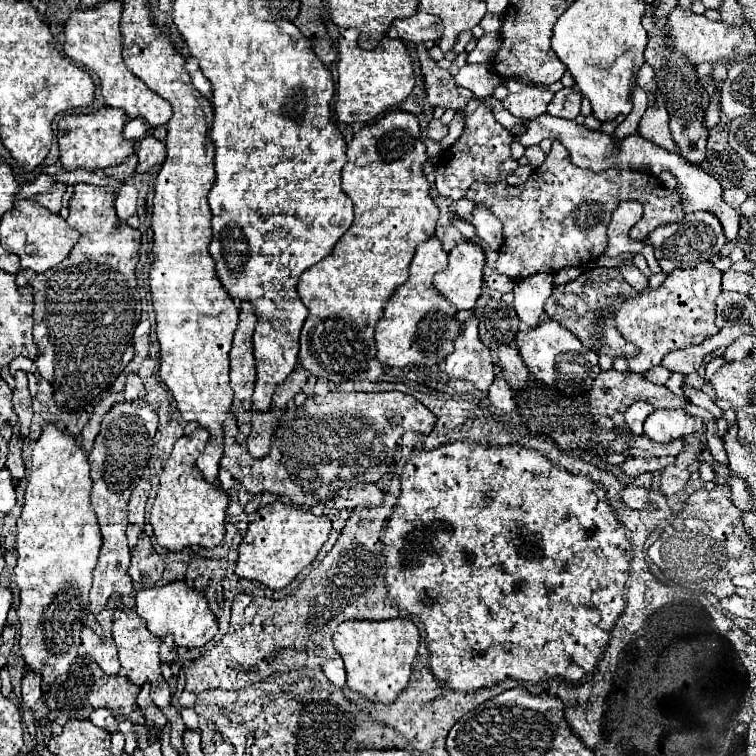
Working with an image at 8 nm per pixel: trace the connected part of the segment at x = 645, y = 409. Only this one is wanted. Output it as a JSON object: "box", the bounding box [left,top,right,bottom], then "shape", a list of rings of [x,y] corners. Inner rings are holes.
{"box":[624,400,654,434],"shape":[[[642,400],[630,404],[630,406],[626,408],[626,412],[624,412],[628,428],[630,428],[634,434],[642,434],[642,422],[646,420],[646,416],[648,416],[652,410],[654,410],[654,408],[652,408],[648,402],[642,402]]]}

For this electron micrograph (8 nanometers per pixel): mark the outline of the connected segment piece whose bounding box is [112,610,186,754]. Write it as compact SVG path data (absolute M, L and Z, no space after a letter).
M116 610L114 612L114 626L112 626L112 636L114 636L114 642L116 642L116 646L118 646L118 656L120 656L120 664L122 664L122 668L124 668L124 672L126 672L126 678L132 682L132 684L146 684L146 682L150 682L150 686L152 686L152 690L150 690L150 694L152 694L152 702L154 704L158 704L158 708L164 712L164 716L168 718L168 722L170 722L170 744L172 744L172 748L180 754L182 752L182 734L184 734L184 730L186 730L186 726L184 726L184 722L182 722L182 718L180 718L180 712L176 710L176 706L172 704L172 696L170 696L170 688L168 688L168 684L166 684L166 680L164 680L164 676L162 676L162 672L160 672L160 658L158 658L158 648L160 648L160 642L162 640L158 640L158 636L154 636L154 634L150 634L148 632L148 628L146 628L146 624L144 624L144 620L140 618L140 616L136 616L136 614L128 614L128 612L124 612L124 610Z

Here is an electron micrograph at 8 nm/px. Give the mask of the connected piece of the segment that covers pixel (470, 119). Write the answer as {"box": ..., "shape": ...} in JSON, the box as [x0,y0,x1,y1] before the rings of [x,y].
{"box":[434,100,518,200],"shape":[[[470,100],[464,108],[464,132],[456,140],[456,144],[448,150],[450,152],[448,168],[436,170],[434,186],[438,194],[452,198],[452,200],[460,200],[468,192],[474,180],[488,182],[488,184],[506,180],[518,168],[518,162],[510,154],[512,140],[514,138],[510,130],[506,130],[500,122],[494,120],[488,106],[484,106],[480,100]]]}

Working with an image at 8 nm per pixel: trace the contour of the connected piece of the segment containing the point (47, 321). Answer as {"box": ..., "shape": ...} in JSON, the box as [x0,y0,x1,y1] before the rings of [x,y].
{"box":[16,184,141,412],"shape":[[[76,184],[74,196],[70,200],[70,214],[66,222],[80,232],[80,240],[74,244],[70,256],[62,260],[56,268],[36,274],[30,270],[20,270],[16,274],[18,284],[30,284],[34,288],[34,342],[38,346],[36,366],[44,380],[54,388],[54,400],[68,412],[78,412],[80,408],[102,398],[104,392],[116,382],[120,372],[134,356],[132,334],[138,324],[136,316],[136,278],[134,266],[138,262],[141,233],[131,226],[116,230],[114,212],[114,192],[106,186]]]}

